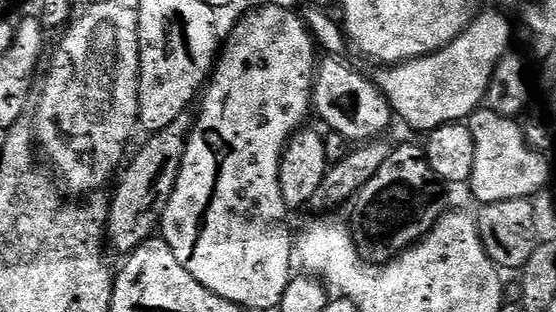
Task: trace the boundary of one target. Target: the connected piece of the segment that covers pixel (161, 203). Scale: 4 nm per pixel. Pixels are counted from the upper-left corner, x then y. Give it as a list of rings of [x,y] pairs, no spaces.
[[[185,113],[177,116],[169,128],[154,131],[148,137],[151,139],[135,155],[132,153],[122,167],[114,183],[115,191],[109,194],[105,231],[110,249],[115,249],[120,256],[132,254],[142,242],[146,242],[160,229],[165,204],[169,204],[173,184],[177,182],[177,172],[181,172],[181,160],[185,156],[185,144],[187,135],[191,133],[192,121],[192,115]]]

